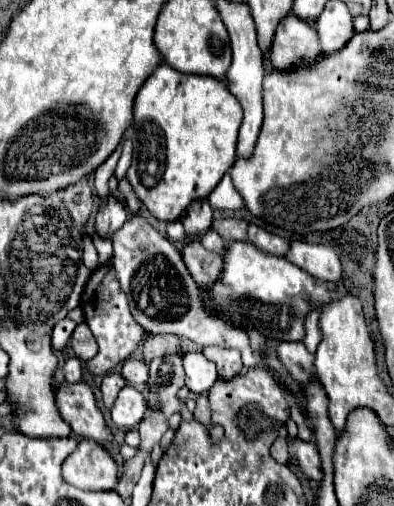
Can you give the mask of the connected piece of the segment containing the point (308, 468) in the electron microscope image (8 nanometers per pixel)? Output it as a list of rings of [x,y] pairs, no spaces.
[[[285,435],[283,437],[285,445],[287,445],[287,451],[291,457],[297,457],[297,463],[299,463],[299,469],[309,477],[309,479],[315,479],[319,481],[321,479],[321,459],[317,455],[317,447],[313,445],[313,441],[301,441],[299,437],[289,437]]]

